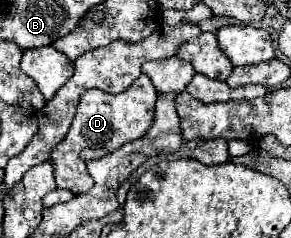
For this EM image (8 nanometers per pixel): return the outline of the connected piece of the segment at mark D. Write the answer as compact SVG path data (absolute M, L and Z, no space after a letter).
M143 74L121 94L107 94L99 88L87 90L77 106L77 112L67 136L51 152L51 158L55 162L57 186L67 188L75 194L87 192L93 180L91 180L91 174L87 172L87 162L79 156L79 152L85 148L103 148L113 152L127 142L143 138L153 124L155 102L157 102L157 90L151 84L151 80Z

